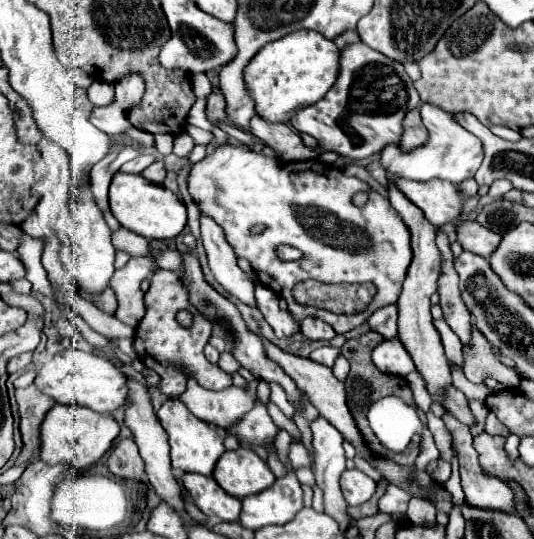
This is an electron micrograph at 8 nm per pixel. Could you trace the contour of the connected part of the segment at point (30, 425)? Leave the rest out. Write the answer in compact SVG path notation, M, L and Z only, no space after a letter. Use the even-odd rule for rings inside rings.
M30 385L26 389L16 389L16 401L20 407L20 431L24 439L24 449L16 463L24 463L32 461L34 455L38 455L40 423L44 421L48 409L54 405L54 399L42 393L36 385Z

